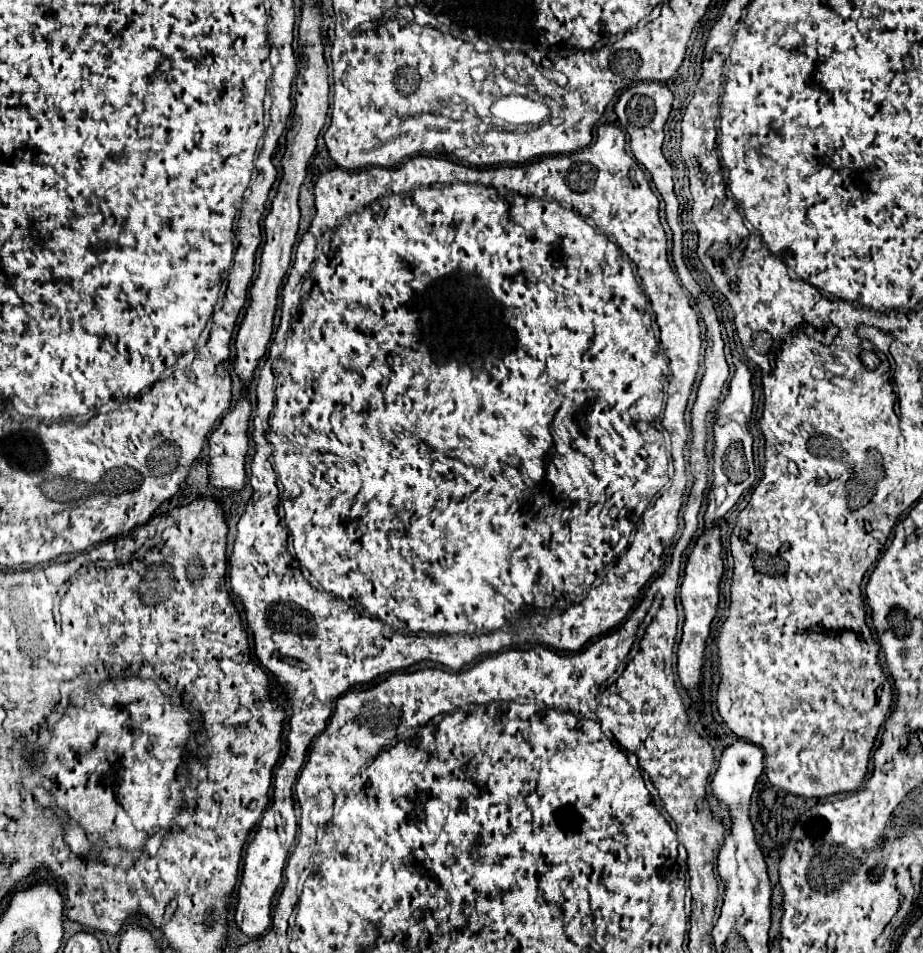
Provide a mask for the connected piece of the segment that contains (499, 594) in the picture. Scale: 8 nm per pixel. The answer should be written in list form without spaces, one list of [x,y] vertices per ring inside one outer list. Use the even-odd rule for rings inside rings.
[[[603,124],[603,125],[601,125],[601,126],[599,126],[599,130],[597,130],[597,138],[595,138],[595,142],[593,142],[593,144],[591,144],[591,146],[587,146],[587,148],[583,148],[583,150],[581,150],[581,152],[573,152],[573,154],[567,154],[567,156],[551,156],[551,158],[541,158],[541,160],[537,160],[537,162],[529,162],[529,166],[525,166],[525,180],[523,180],[523,182],[521,182],[521,186],[517,186],[517,184],[513,184],[513,182],[509,182],[509,184],[505,184],[505,168],[509,168],[509,166],[499,166],[499,168],[471,168],[471,166],[463,166],[463,164],[455,164],[455,162],[449,162],[449,160],[448,160],[448,159],[445,159],[445,158],[435,158],[435,157],[432,157],[432,156],[423,156],[423,154],[419,154],[419,156],[413,156],[413,158],[411,158],[411,160],[407,160],[407,162],[403,162],[403,164],[399,164],[399,166],[395,166],[395,168],[391,168],[391,170],[387,170],[387,168],[382,168],[382,167],[373,167],[373,168],[363,168],[363,170],[353,170],[353,172],[351,172],[351,170],[343,170],[343,168],[335,168],[335,170],[329,170],[329,172],[323,172],[323,174],[321,174],[321,176],[319,176],[319,180],[317,180],[317,184],[315,184],[315,190],[313,190],[313,192],[315,192],[315,208],[317,208],[317,214],[315,214],[315,218],[313,218],[313,222],[311,222],[311,226],[309,226],[309,230],[307,230],[307,232],[305,232],[305,236],[303,236],[303,238],[301,238],[301,242],[299,242],[299,246],[297,246],[297,252],[295,252],[295,262],[293,262],[293,266],[291,266],[291,270],[289,270],[289,274],[287,274],[287,282],[285,282],[285,284],[287,284],[287,286],[285,286],[285,288],[283,288],[283,298],[281,298],[281,324],[283,324],[283,328],[281,328],[281,324],[279,324],[279,328],[277,328],[277,332],[275,332],[275,334],[277,334],[277,338],[275,338],[275,340],[273,340],[273,342],[271,342],[271,358],[273,358],[273,362],[271,362],[271,360],[270,360],[270,359],[267,359],[267,360],[266,360],[266,362],[265,362],[265,365],[264,365],[264,367],[263,367],[263,368],[261,368],[261,374],[259,374],[259,380],[257,380],[257,390],[255,390],[255,394],[257,394],[257,412],[255,412],[255,418],[253,418],[253,442],[255,442],[255,450],[257,450],[257,452],[255,452],[255,456],[259,456],[259,458],[255,458],[255,456],[253,456],[253,460],[251,460],[251,480],[249,480],[249,482],[251,482],[251,486],[253,486],[253,496],[251,496],[251,498],[249,498],[249,502],[247,502],[247,508],[245,508],[245,512],[243,512],[243,516],[241,516],[241,520],[239,520],[239,524],[237,524],[237,538],[235,538],[235,546],[233,546],[233,554],[231,554],[231,558],[229,558],[229,562],[231,562],[231,572],[229,572],[229,578],[231,578],[231,586],[233,586],[233,594],[235,594],[235,596],[239,596],[239,600],[241,600],[241,604],[243,604],[243,610],[245,610],[245,614],[247,614],[247,622],[249,622],[249,628],[251,628],[251,632],[253,632],[253,642],[255,642],[255,654],[257,654],[257,658],[259,658],[259,662],[261,662],[261,664],[263,664],[263,666],[265,666],[265,668],[267,668],[267,670],[269,670],[269,672],[271,672],[271,674],[273,674],[273,676],[275,676],[275,678],[277,678],[277,680],[279,680],[279,682],[281,682],[281,684],[283,684],[283,686],[285,686],[285,690],[287,690],[287,696],[289,696],[289,702],[291,702],[291,704],[293,704],[293,716],[291,716],[291,726],[289,726],[289,738],[287,738],[287,742],[289,742],[289,744],[287,744],[287,754],[285,754],[285,756],[283,756],[283,760],[281,760],[281,766],[279,766],[279,770],[277,770],[277,772],[275,772],[275,788],[273,788],[273,804],[271,804],[271,808],[267,808],[267,810],[265,810],[265,814],[263,814],[263,820],[261,820],[261,826],[259,826],[259,832],[257,832],[257,834],[255,834],[255,838],[253,838],[253,842],[251,842],[251,844],[249,844],[249,848],[247,848],[247,854],[245,854],[245,866],[243,866],[243,882],[241,882],[241,888],[239,888],[239,900],[237,900],[237,910],[235,910],[235,922],[237,922],[237,926],[239,926],[239,930],[241,930],[241,932],[243,932],[243,934],[245,934],[245,936],[261,936],[261,934],[263,934],[263,932],[267,932],[267,930],[269,930],[269,926],[271,926],[271,900],[273,900],[273,896],[275,896],[275,892],[277,892],[277,888],[279,888],[279,884],[281,884],[281,880],[283,880],[283,868],[285,868],[285,862],[287,862],[287,856],[289,856],[289,850],[291,850],[291,846],[293,846],[293,842],[295,842],[295,832],[297,832],[297,818],[295,818],[295,808],[293,808],[293,786],[295,786],[295,780],[297,780],[297,772],[299,772],[299,770],[301,770],[301,766],[303,766],[303,762],[305,762],[305,752],[307,752],[307,748],[309,748],[309,744],[311,744],[311,740],[313,740],[313,738],[315,738],[315,736],[317,736],[317,734],[321,734],[321,732],[323,732],[323,730],[325,730],[325,726],[327,726],[327,720],[329,720],[329,716],[331,716],[331,708],[333,708],[333,704],[335,704],[335,700],[337,700],[337,698],[339,698],[339,696],[343,696],[343,694],[345,694],[345,692],[347,692],[347,690],[349,690],[349,688],[353,688],[353,686],[357,686],[357,684],[367,684],[367,682],[371,682],[371,680],[375,680],[375,678],[379,678],[379,676],[383,676],[383,674],[393,674],[393,672],[397,672],[397,670],[403,670],[403,668],[409,668],[409,666],[411,666],[411,664],[415,664],[415,662],[419,662],[419,660],[433,660],[433,662],[439,662],[439,664],[443,664],[443,666],[449,666],[449,668],[451,668],[451,670],[455,670],[455,672],[457,672],[457,670],[461,670],[461,668],[463,668],[463,666],[467,666],[467,664],[471,664],[471,662],[473,662],[473,658],[477,658],[477,656],[481,656],[481,654],[485,654],[485,652],[499,652],[499,650],[501,650],[501,648],[503,648],[503,646],[513,646],[513,644],[515,644],[515,636],[509,636],[509,634],[507,634],[507,632],[519,632],[519,630],[521,630],[521,628],[525,628],[525,626],[527,626],[527,642],[537,642],[537,644],[545,644],[545,646],[549,646],[549,648],[555,648],[555,650],[559,650],[559,652],[577,652],[577,650],[581,650],[581,648],[583,648],[583,646],[585,646],[585,644],[587,644],[587,642],[589,642],[589,640],[591,640],[591,638],[593,638],[593,636],[601,636],[601,634],[605,634],[605,632],[609,632],[609,630],[611,630],[611,628],[615,628],[615,626],[619,626],[619,624],[621,624],[621,622],[623,622],[623,620],[625,620],[625,616],[627,616],[627,614],[629,614],[629,610],[631,610],[631,608],[633,608],[633,606],[635,606],[635,601],[636,601],[636,600],[637,600],[637,596],[639,596],[639,592],[642,592],[642,589],[643,589],[643,587],[644,587],[644,586],[645,586],[645,584],[646,584],[646,583],[647,583],[647,582],[649,582],[649,580],[650,580],[650,578],[651,578],[651,576],[653,576],[653,574],[655,574],[655,572],[657,572],[657,570],[659,570],[659,568],[661,568],[661,564],[663,564],[663,562],[661,562],[661,558],[663,558],[663,544],[673,544],[673,536],[675,536],[675,532],[677,532],[677,528],[679,528],[679,510],[681,510],[681,506],[683,506],[683,502],[685,502],[685,492],[687,492],[687,486],[689,486],[689,474],[687,474],[687,472],[685,472],[685,466],[687,466],[687,462],[685,462],[685,454],[683,454],[683,450],[685,450],[685,444],[687,444],[687,438],[689,438],[689,434],[687,434],[687,426],[685,426],[685,408],[687,408],[687,402],[689,402],[689,396],[691,396],[691,390],[693,390],[693,384],[695,384],[695,378],[697,378],[697,374],[699,374],[699,356],[701,356],[701,328],[699,328],[699,316],[697,316],[697,310],[695,310],[695,306],[693,306],[693,304],[691,304],[691,300],[689,300],[689,296],[687,296],[687,294],[685,294],[685,292],[683,292],[683,288],[681,288],[681,284],[679,284],[679,280],[677,280],[677,276],[675,276],[675,272],[673,272],[673,270],[671,270],[671,266],[669,266],[669,260],[667,260],[667,238],[665,238],[665,230],[663,230],[663,226],[661,226],[661,222],[659,222],[659,200],[657,200],[657,196],[655,196],[655,194],[653,194],[653,190],[651,190],[651,186],[649,186],[649,182],[648,182],[648,180],[647,180],[647,178],[645,178],[645,174],[644,174],[644,172],[643,172],[643,170],[641,170],[641,168],[639,168],[639,164],[637,164],[637,160],[635,160],[635,158],[633,158],[633,156],[631,156],[631,154],[629,154],[629,152],[627,152],[627,148],[625,148],[625,146],[627,146],[627,144],[625,144],[625,133],[624,133],[624,131],[623,131],[623,130],[622,130],[622,129],[620,129],[620,128],[619,128],[619,127],[617,127],[617,126],[615,126],[615,125],[613,125],[613,124]],[[515,190],[519,190],[519,192],[523,192],[523,190],[525,190],[525,192],[527,192],[527,196],[524,196],[524,195],[523,195],[523,194],[519,194],[519,192],[517,192],[517,193],[516,193],[516,192],[515,192]],[[652,311],[653,311],[653,312],[655,312],[655,316],[657,316],[657,322],[659,322],[659,328],[661,328],[661,342],[663,342],[663,346],[665,346],[665,352],[667,352],[667,355],[666,355],[666,354],[665,354],[665,352],[664,352],[664,348],[663,348],[663,346],[662,346],[662,345],[661,345],[661,342],[660,342],[660,329],[659,329],[659,336],[656,336],[656,335],[655,335],[655,333],[654,333],[654,331],[653,331],[653,329],[652,329],[652,322],[653,322],[653,321],[656,321],[656,320],[655,320],[655,316],[654,316],[654,314],[653,314],[653,312],[652,312]],[[267,416],[269,416],[269,442],[271,442],[271,444],[273,444],[273,466],[275,466],[275,470],[273,470],[273,466],[271,466],[271,462],[269,462],[269,454],[271,454],[271,446],[269,446],[269,444],[267,444],[267,440],[265,440],[265,434],[263,434],[263,432],[265,432],[265,430],[267,430]],[[275,472],[277,472],[277,476],[279,476],[279,478],[281,478],[281,482],[283,482],[283,488],[285,488],[285,490],[283,490],[283,508],[285,508],[285,520],[287,520],[287,528],[289,528],[289,530],[291,530],[291,534],[293,534],[293,540],[295,540],[295,556],[297,556],[297,560],[299,560],[299,564],[301,564],[301,566],[305,566],[305,568],[307,568],[307,570],[309,570],[309,572],[311,572],[311,574],[313,574],[313,576],[315,576],[315,580],[317,580],[317,582],[319,582],[319,584],[321,584],[321,586],[323,586],[323,588],[313,588],[313,586],[311,586],[311,584],[309,584],[309,580],[307,580],[307,578],[305,578],[305,576],[303,576],[303,574],[301,574],[301,568],[299,568],[299,566],[297,566],[297,562],[295,562],[295,558],[293,558],[293,556],[291,556],[291,552],[289,552],[289,548],[287,548],[287,528],[285,528],[285,526],[283,526],[283,520],[281,520],[281,512],[279,512],[279,506],[281,506],[281,496],[279,496],[279,488],[277,488],[277,484],[275,484],[275,480],[277,480],[277,476],[275,476]],[[611,562],[613,562],[613,566],[611,566],[611,568],[609,568],[609,570],[607,570],[607,572],[605,572],[605,576],[603,576],[603,580],[601,580],[601,584],[599,584],[599,586],[597,586],[597,588],[591,588],[591,584],[593,584],[593,582],[595,582],[595,578],[597,578],[597,576],[599,576],[599,574],[601,574],[601,572],[603,572],[603,570],[605,570],[605,566],[607,566],[607,564],[611,564]]]

